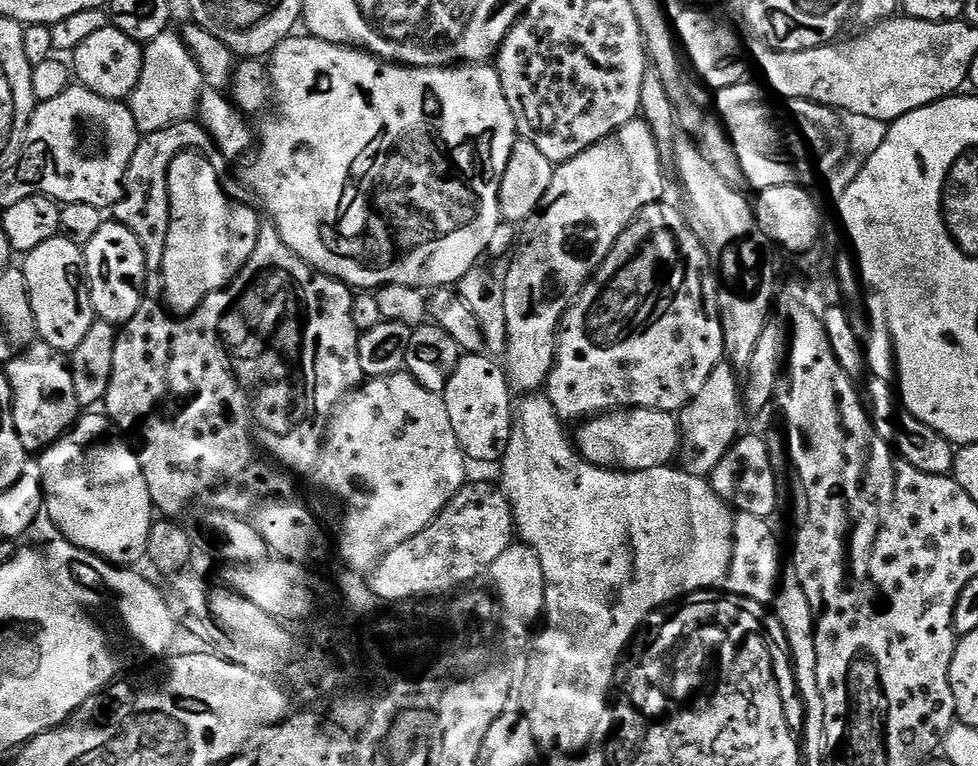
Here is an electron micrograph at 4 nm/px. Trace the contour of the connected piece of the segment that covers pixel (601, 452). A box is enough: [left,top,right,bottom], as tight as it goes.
[574,408,680,472]

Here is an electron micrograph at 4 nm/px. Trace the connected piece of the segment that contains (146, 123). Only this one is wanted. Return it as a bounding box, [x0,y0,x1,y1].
[130,30,205,134]

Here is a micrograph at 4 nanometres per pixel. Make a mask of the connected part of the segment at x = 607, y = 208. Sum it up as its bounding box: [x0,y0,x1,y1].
[502,118,666,394]

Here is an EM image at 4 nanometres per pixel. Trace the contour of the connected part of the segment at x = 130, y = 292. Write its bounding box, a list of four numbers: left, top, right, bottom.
[84,222,148,326]

